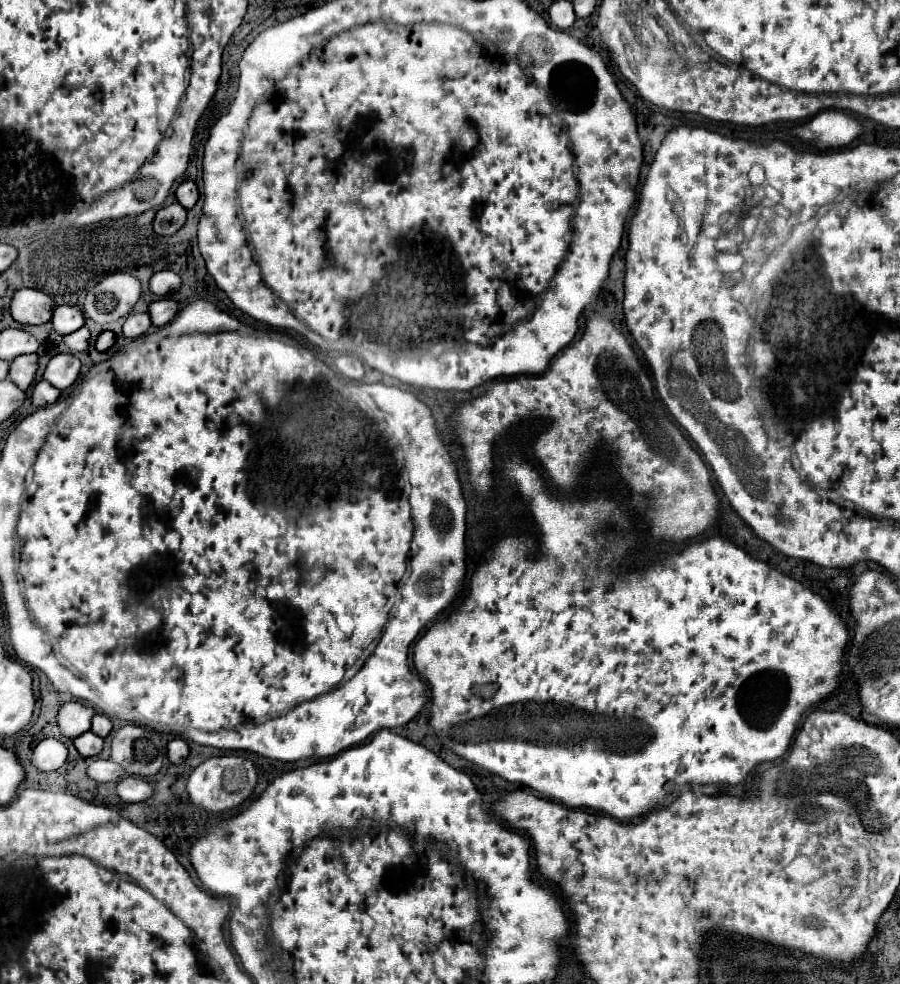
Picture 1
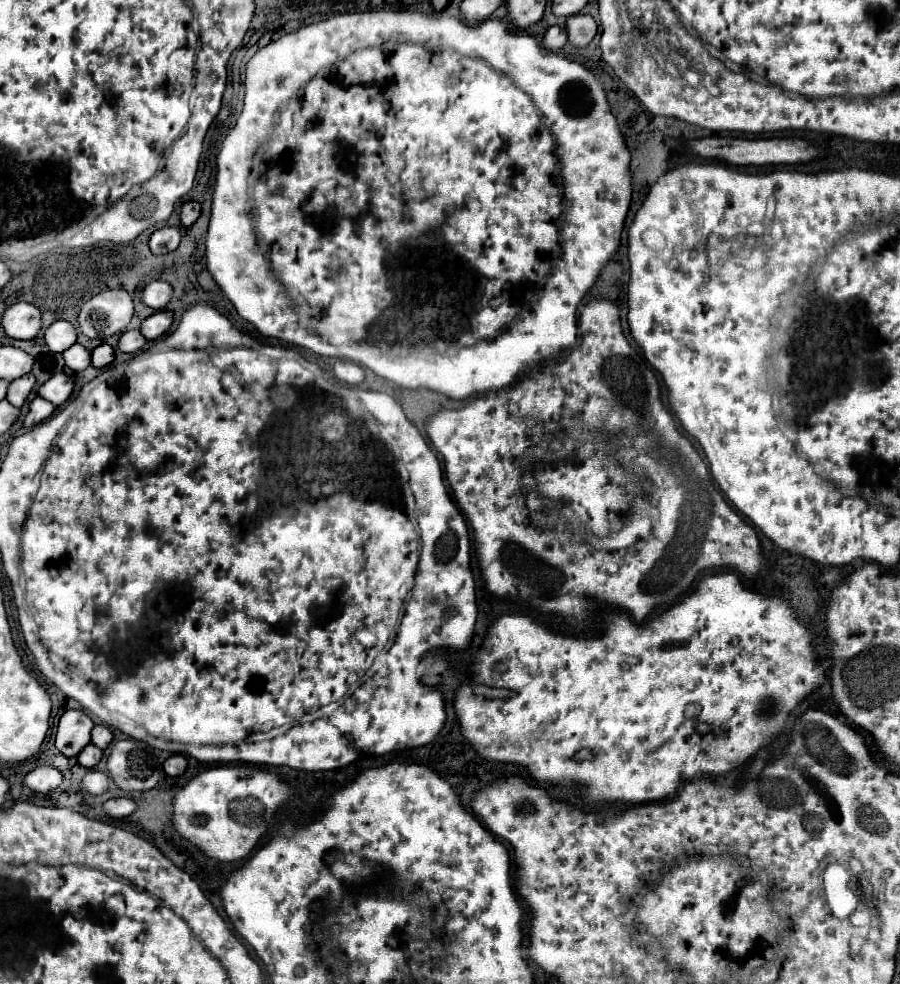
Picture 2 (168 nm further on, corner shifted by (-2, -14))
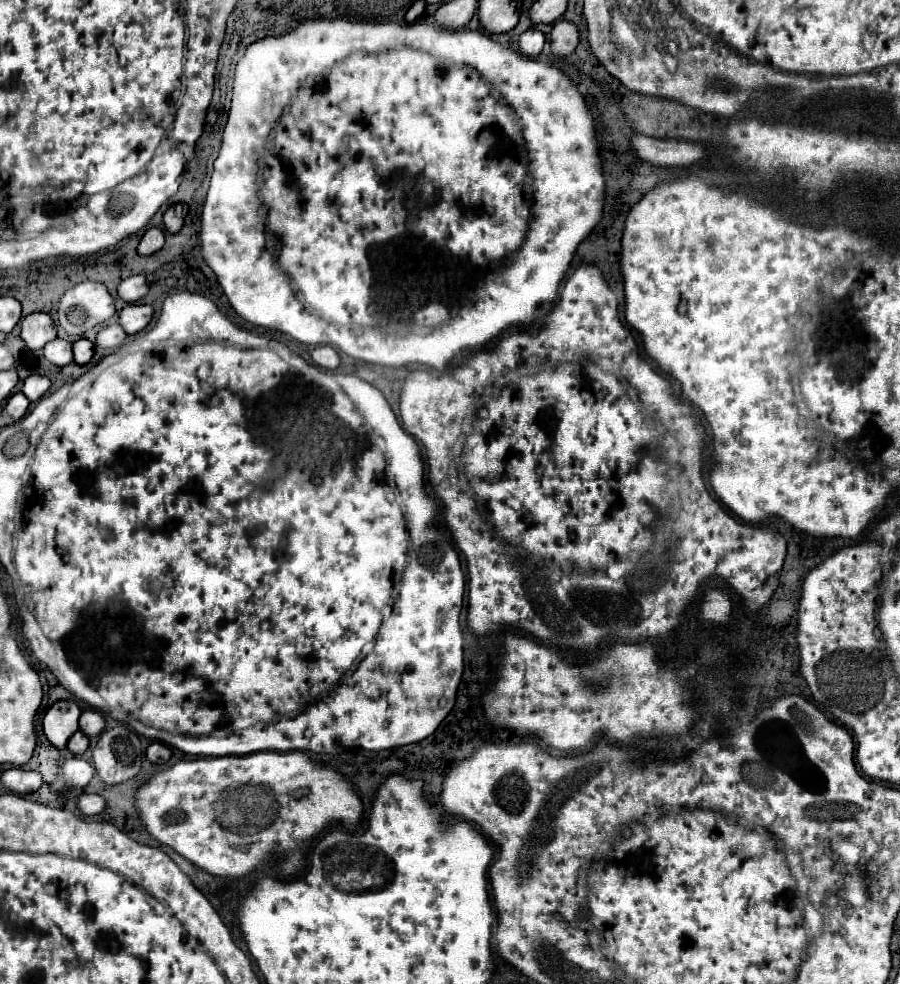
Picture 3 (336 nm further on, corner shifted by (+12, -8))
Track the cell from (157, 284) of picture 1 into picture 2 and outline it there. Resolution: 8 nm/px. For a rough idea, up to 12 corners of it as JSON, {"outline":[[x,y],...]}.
{"outline":[[151,281],[141,301],[155,311],[165,309],[173,287],[165,281]]}

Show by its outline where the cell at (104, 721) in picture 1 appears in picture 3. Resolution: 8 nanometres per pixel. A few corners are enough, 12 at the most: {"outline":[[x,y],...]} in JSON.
{"outline":[[85,709],[79,717],[79,729],[95,737],[105,729],[99,711]]}

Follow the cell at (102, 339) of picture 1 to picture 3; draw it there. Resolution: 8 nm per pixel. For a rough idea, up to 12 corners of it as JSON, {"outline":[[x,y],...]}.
{"outline":[[73,343],[75,363],[85,365],[93,357],[93,343]]}

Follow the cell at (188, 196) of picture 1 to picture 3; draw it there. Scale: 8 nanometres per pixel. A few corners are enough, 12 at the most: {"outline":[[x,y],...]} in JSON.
{"outline":[[171,205],[165,215],[169,233],[177,233],[183,227],[187,215],[185,205]]}

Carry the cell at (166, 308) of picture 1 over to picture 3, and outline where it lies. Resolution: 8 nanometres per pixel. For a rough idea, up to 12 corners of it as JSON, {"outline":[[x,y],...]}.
{"outline":[[125,305],[119,325],[127,335],[143,331],[153,317],[151,305]]}

